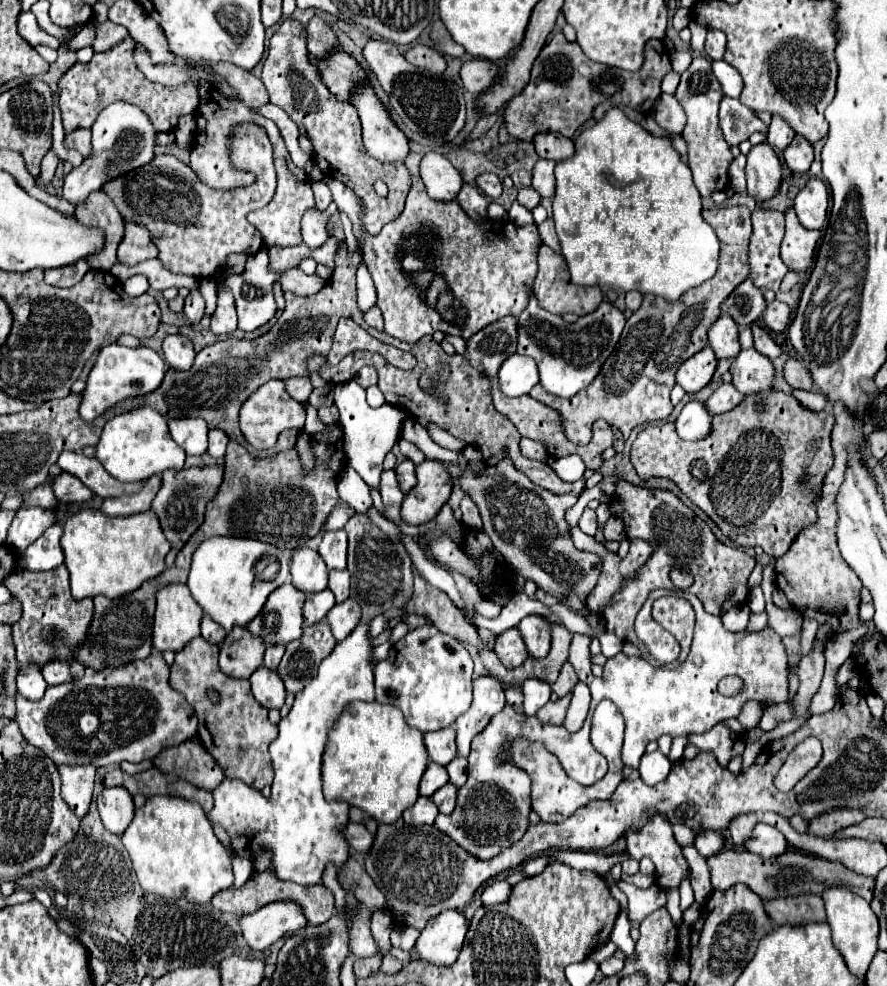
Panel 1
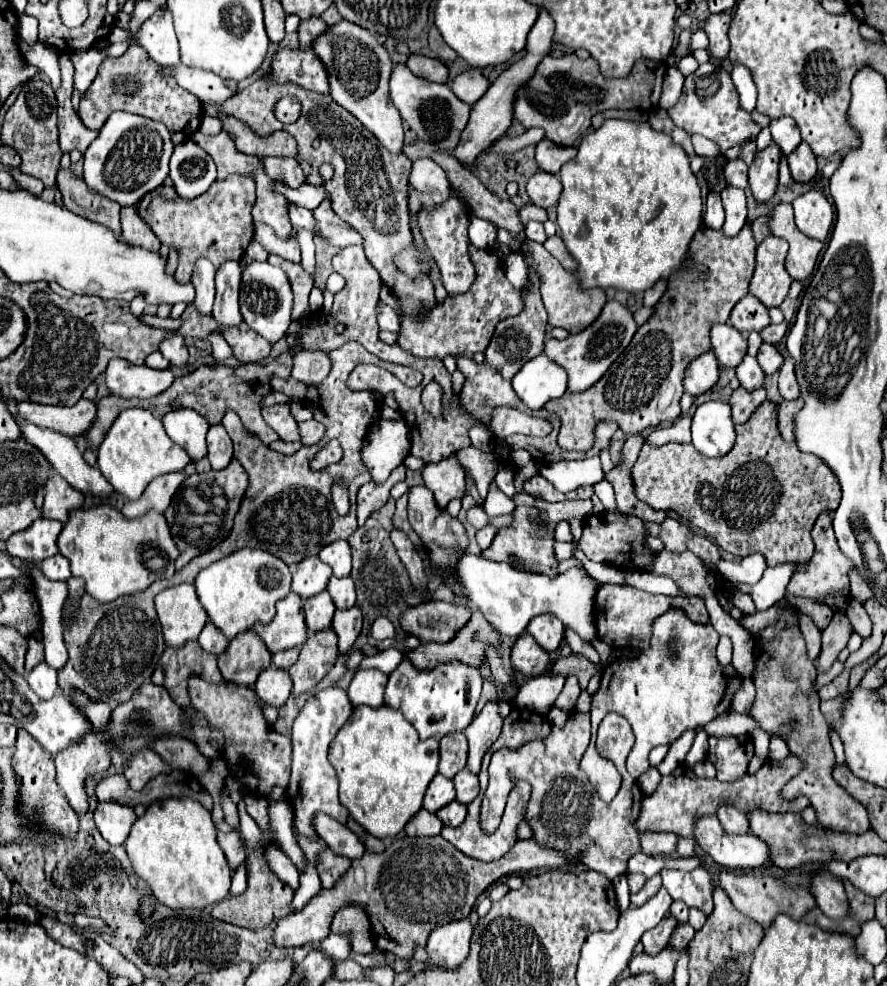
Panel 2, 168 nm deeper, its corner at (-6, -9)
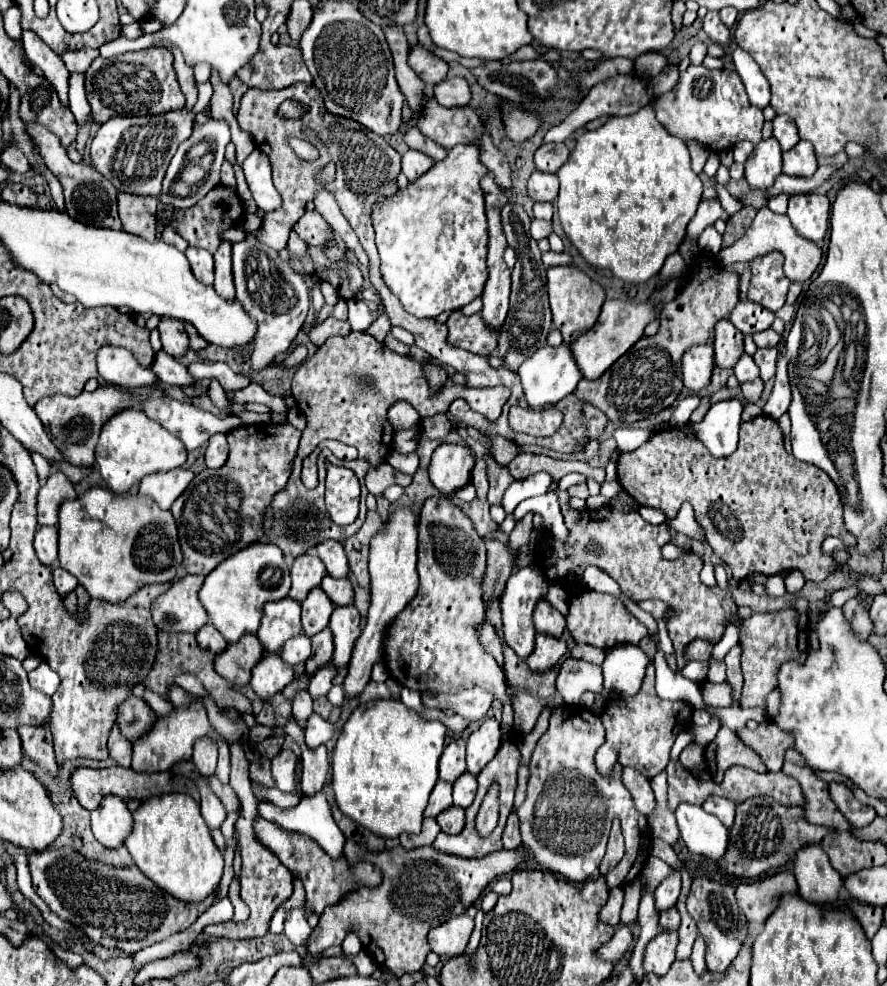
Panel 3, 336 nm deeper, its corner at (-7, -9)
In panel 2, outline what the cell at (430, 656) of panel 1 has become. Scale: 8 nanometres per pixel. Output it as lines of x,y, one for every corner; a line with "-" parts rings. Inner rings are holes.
405,656
397,670
389,674
389,682
385,688
385,704
393,710
401,710
421,738
445,736
451,732
461,732
471,724
481,694
481,684
483,678
479,670
465,662
451,660
441,662
431,670
419,670
409,660
409,656

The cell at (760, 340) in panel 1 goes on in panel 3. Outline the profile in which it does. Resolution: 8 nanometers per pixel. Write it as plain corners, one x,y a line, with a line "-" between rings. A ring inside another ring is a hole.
758,348
754,354
754,362
760,368
760,378
764,382
768,382
774,372
776,372
776,358
778,358
778,350
776,348

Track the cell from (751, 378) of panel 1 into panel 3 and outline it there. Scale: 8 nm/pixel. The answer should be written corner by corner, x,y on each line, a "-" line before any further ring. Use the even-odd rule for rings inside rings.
742,354
742,356
740,356
740,360
738,360
736,366
734,366
734,376
738,378
740,384
758,378
758,366
756,366
756,362
752,360
752,356
748,356
748,354

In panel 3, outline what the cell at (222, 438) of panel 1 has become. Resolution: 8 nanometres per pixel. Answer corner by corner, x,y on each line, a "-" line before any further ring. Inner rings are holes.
214,434
206,448
206,466
208,468
222,468
228,458
228,442
226,434

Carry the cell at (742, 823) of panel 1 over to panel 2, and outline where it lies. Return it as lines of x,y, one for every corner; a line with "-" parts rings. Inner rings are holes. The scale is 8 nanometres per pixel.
721,806
717,810
717,818
719,818
721,826
725,828
725,832
729,832
729,834
747,834
749,832
749,818
745,814
737,812
735,808

